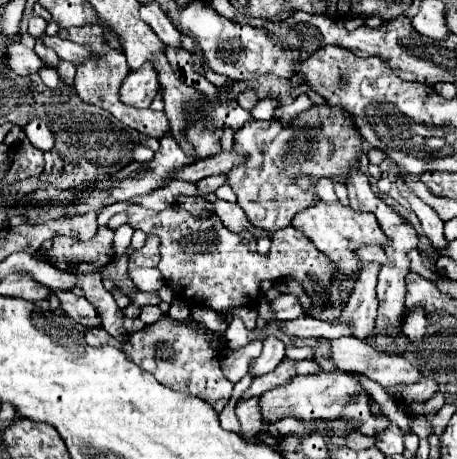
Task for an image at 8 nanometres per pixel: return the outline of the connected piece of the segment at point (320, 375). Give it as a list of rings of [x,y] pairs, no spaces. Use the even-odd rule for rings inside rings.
[[[316,372],[316,374],[304,374],[304,376],[294,376],[288,384],[276,386],[274,390],[268,390],[266,394],[260,396],[260,408],[264,422],[278,420],[284,416],[298,416],[304,420],[340,420],[342,424],[352,424],[354,430],[366,434],[366,436],[376,436],[388,426],[388,418],[384,414],[374,414],[372,412],[372,402],[370,394],[360,382],[360,374],[356,372]]]

